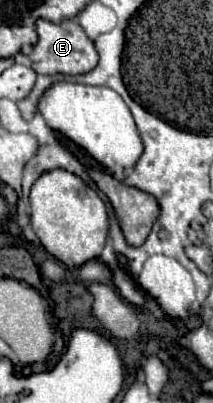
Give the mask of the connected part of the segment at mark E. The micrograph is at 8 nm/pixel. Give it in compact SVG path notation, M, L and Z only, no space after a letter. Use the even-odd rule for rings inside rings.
M38 20L36 30L38 30L40 40L30 52L32 70L36 74L78 76L78 74L86 74L86 72L96 68L98 52L94 48L94 42L86 36L86 32L78 26L76 20L64 20L60 24L54 24L54 22L48 22L48 20Z

